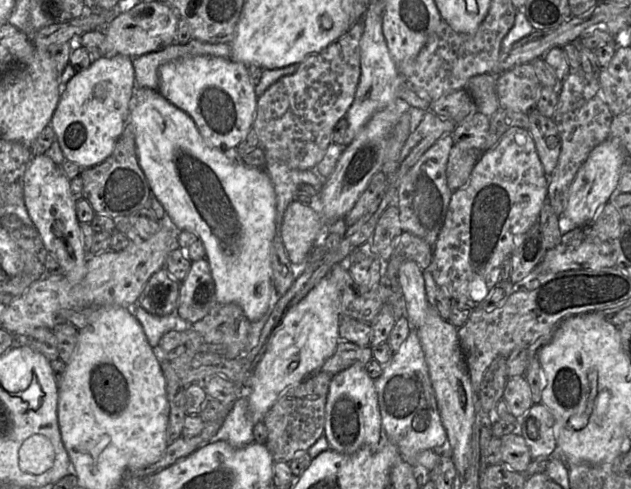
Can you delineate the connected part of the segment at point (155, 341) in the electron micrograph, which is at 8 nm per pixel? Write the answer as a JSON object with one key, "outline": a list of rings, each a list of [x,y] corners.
{"outline":[[[135,304],[131,311],[140,322],[159,363],[168,360],[168,355],[159,346],[160,339],[169,331],[185,330],[186,327],[189,327],[189,324],[182,320],[177,312],[165,316],[153,315],[139,304]]]}

